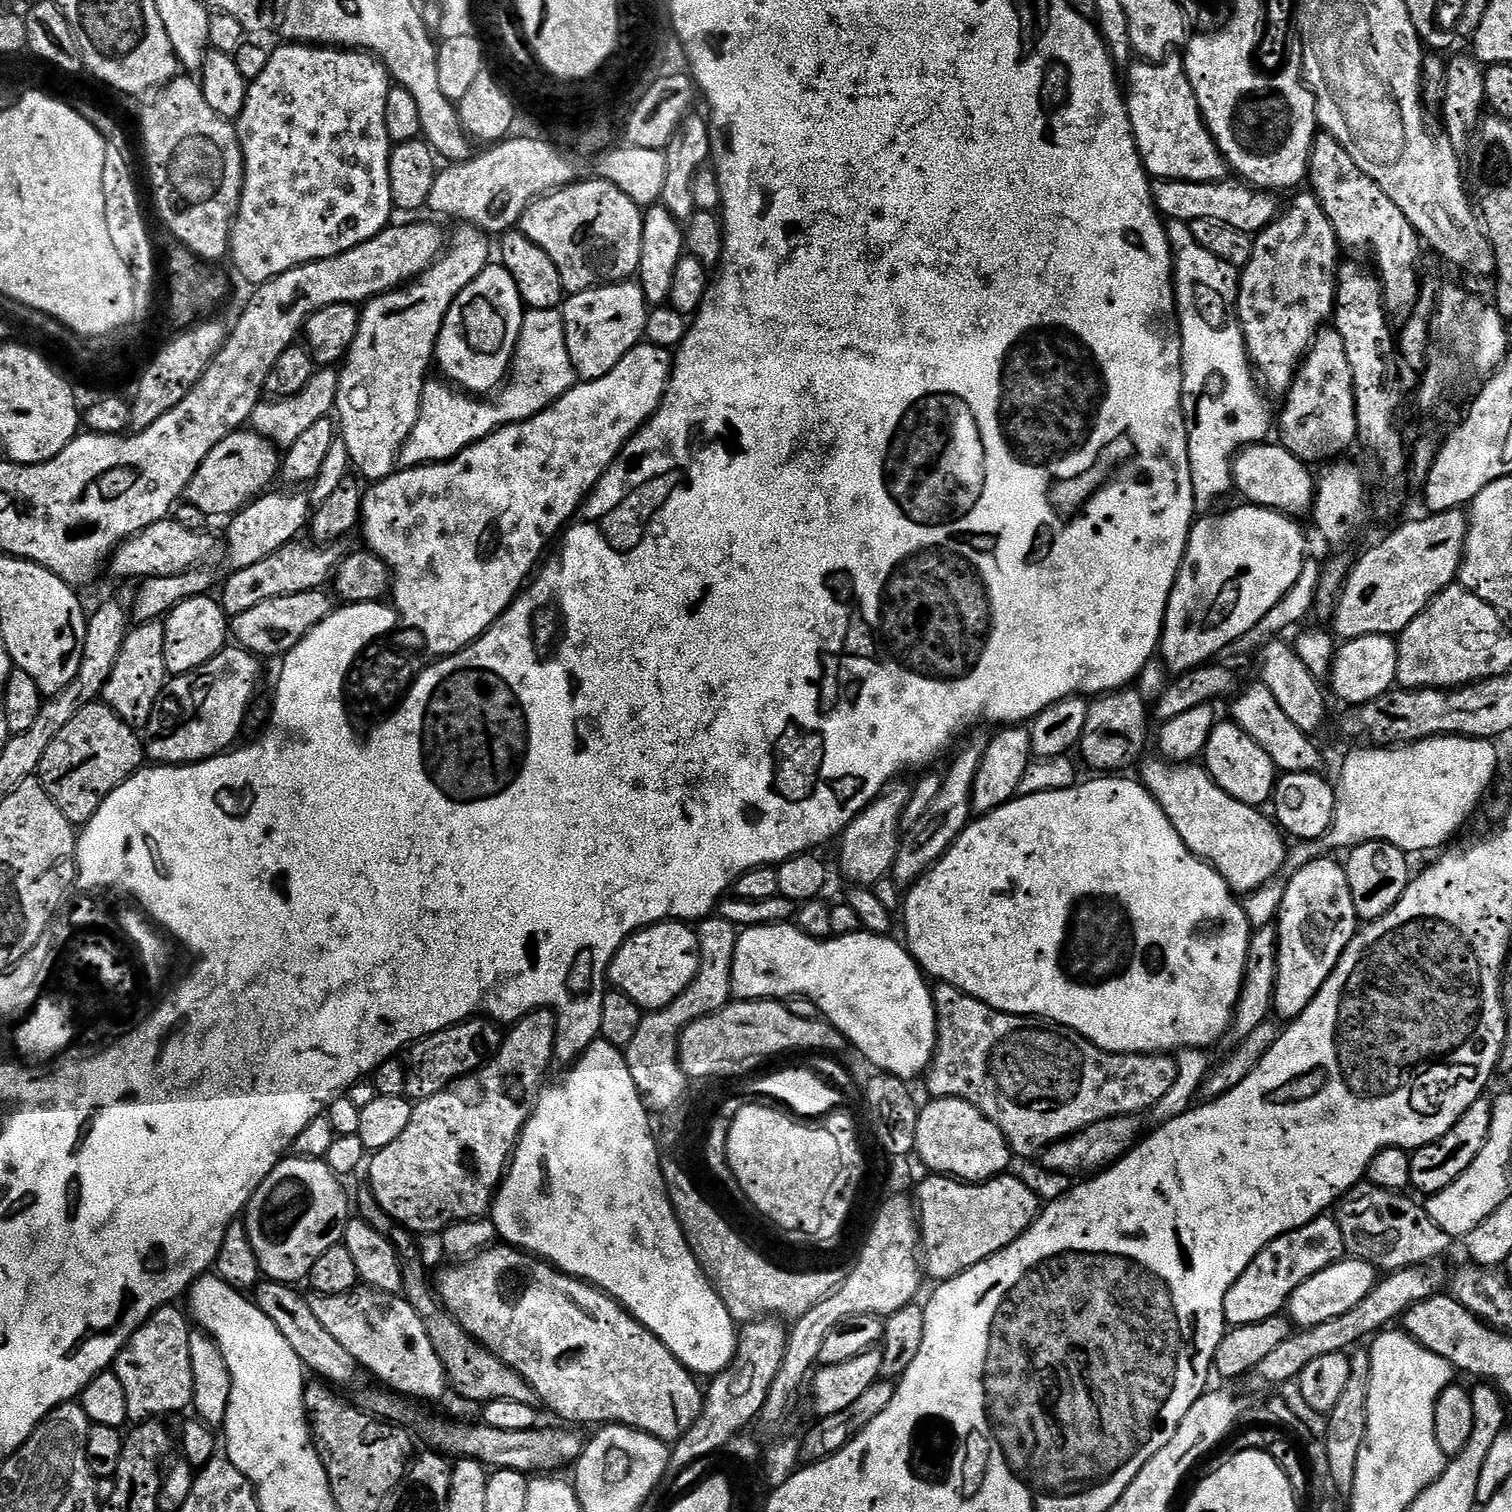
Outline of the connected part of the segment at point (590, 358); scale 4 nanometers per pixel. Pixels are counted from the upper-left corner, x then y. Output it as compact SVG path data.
M636 282L604 284L601 288L591 288L581 292L573 292L562 305L564 313L564 329L566 330L566 348L570 350L570 362L574 366L577 377L581 381L597 380L602 374L610 374L631 348L645 339L644 331L650 305L644 296L643 289Z

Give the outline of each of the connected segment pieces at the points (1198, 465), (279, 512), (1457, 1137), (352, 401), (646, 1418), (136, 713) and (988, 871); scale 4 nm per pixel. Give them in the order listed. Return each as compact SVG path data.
M1168 220L1166 227L1168 229L1168 241L1172 247L1172 259L1174 261L1174 287L1176 290L1176 315L1180 322L1180 355L1182 357L1182 367L1184 377L1182 378L1182 411L1184 422L1188 425L1188 453L1190 454L1190 474L1192 475L1192 485L1194 486L1194 498L1196 499L1197 509L1208 510L1212 503L1219 496L1224 496L1229 491L1233 491L1232 482L1232 462L1236 459L1237 452L1242 448L1247 448L1250 444L1262 444L1269 439L1268 431L1273 431L1274 416L1268 413L1268 404L1260 397L1261 389L1258 387L1257 377L1254 375L1254 365L1248 359L1248 348L1244 345L1244 331L1240 328L1240 320L1236 316L1236 292L1240 288L1240 272L1230 266L1230 262L1222 262L1210 250L1206 250L1194 238L1191 227L1183 220Z
M269 490L263 496L256 497L242 511L227 521L228 524L228 560L233 569L254 566L254 562L262 562L262 558L270 558L274 550L282 550L282 546L293 543L296 536L310 522L310 500L303 491L276 492Z
M1481 1098L1474 1102L1474 1106L1470 1110L1466 1110L1466 1114L1462 1114L1462 1118L1458 1118L1456 1125L1448 1131L1442 1138L1438 1138L1434 1142L1430 1142L1426 1146L1415 1149L1411 1153L1412 1158L1412 1182L1411 1187L1417 1188L1423 1194L1431 1194L1446 1190L1446 1186L1450 1186L1450 1182L1454 1182L1466 1170L1470 1170L1470 1162L1474 1162L1474 1158L1478 1158L1478 1154L1482 1154L1482 1146L1488 1137L1488 1127L1492 1121L1493 1101L1488 1098Z
M475 226L457 228L460 229L453 236L451 233L446 251L422 275L410 284L395 288L393 292L374 297L360 308L358 334L339 369L340 381L334 412L337 417L340 415L338 436L350 454L351 467L355 471L357 468L365 481L385 480L397 471L400 451L404 449L404 443L418 422L424 386L430 376L428 367L434 364L436 340L440 337L442 322L454 298L458 298L458 294L462 294L462 290L466 290L466 286L470 286L470 282L474 282L474 278L478 278L478 274L482 274L482 270L490 263L489 237Z
M489 1246L484 1249L483 1252L477 1252L475 1256L465 1259L463 1262L456 1262L453 1268L448 1268L449 1266L444 1266L435 1273L434 1276L434 1291L437 1296L440 1297L440 1303L444 1305L444 1309L450 1313L450 1315L458 1321L467 1331L470 1333L474 1339L477 1340L479 1344L484 1345L484 1347L489 1348L492 1353L496 1355L502 1362L506 1362L506 1366L510 1366L513 1370L516 1371L522 1378L526 1378L526 1382L530 1382L530 1386L537 1394L540 1396L540 1403L546 1409L549 1408L556 1416L561 1416L564 1421L572 1426L580 1426L576 1424L596 1424L595 1426L607 1426L609 1424L625 1424L627 1428L637 1428L640 1432L649 1432L654 1438L663 1440L665 1442L675 1442L683 1438L683 1436L690 1430L692 1426L696 1424L699 1414L704 1409L704 1399L705 1393L702 1391L702 1388L696 1384L698 1383L697 1377L693 1376L691 1372L688 1371L686 1366L682 1366L682 1362L678 1362L678 1358L674 1358L674 1354L670 1354L670 1350L666 1345L664 1345L660 1339L653 1334L649 1328L642 1326L635 1320L631 1314L626 1311L622 1305L616 1301L613 1296L608 1295L606 1292L600 1291L599 1288L595 1288L593 1284L587 1284L585 1280L578 1280L575 1276L567 1276L564 1272L559 1272L557 1268L552 1267L547 1260L542 1260L538 1256L533 1256L531 1252L521 1252L518 1248L513 1248L511 1246Z
M149 620L136 627L124 639L118 662L114 662L114 670L110 670L102 700L112 708L114 714L118 714L118 718L133 726L144 726L157 711L156 699L159 696L161 699L170 673L166 670L164 661L163 623L160 620Z
M1108 774L1108 775L1105 775L1105 776L1104 776L1104 777L1103 777L1103 778L1092 778L1092 779L1096 779L1096 780L1088 780L1088 781L1086 781L1086 782L1085 782L1085 784L1083 784L1083 782L1077 782L1077 783L1076 783L1076 784L1075 784L1075 785L1073 785L1073 787L1072 787L1072 788L1068 788L1068 789L1054 789L1054 790L1053 790L1053 791L1052 791L1052 792L1040 792L1040 793L1034 793L1034 794L1030 794L1030 795L1029 795L1029 796L1019 796L1019 795L1017 795L1017 797L1016 797L1016 799L1014 799L1014 800L1011 800L1011 801L1010 801L1010 802L1009 802L1009 804L1003 804L1003 806L1002 806L1002 807L1001 807L1001 808L999 808L999 809L998 809L998 810L994 810L994 811L993 811L993 812L989 812L989 813L987 813L987 814L984 814L984 815L981 815L981 816L980 816L980 817L979 817L979 818L976 818L976 819L973 819L973 820L972 820L972 821L971 821L971 823L969 823L969 825L968 825L968 827L967 827L967 828L965 828L965 830L964 830L964 833L962 833L962 835L960 835L960 836L959 836L959 837L958 837L958 839L957 839L957 840L955 840L955 841L954 841L954 843L952 843L952 847L951 847L951 848L949 848L949 850L948 850L948 853L947 853L947 854L945 854L945 855L944 855L944 856L943 856L943 857L942 857L942 858L941 858L941 859L940 859L940 861L939 861L939 862L937 862L937 864L935 864L935 865L934 865L934 866L933 866L933 867L932 867L932 868L931 868L931 869L930 869L930 871L928 871L928 872L927 872L927 874L926 874L926 875L925 875L925 876L923 876L923 877L922 877L922 878L921 878L921 880L917 880L917 881L916 881L916 883L915 883L915 884L913 884L913 885L911 885L911 887L909 887L909 888L908 888L908 889L907 889L907 892L906 892L906 899L905 899L905 900L904 900L904 901L903 901L903 904L902 904L902 917L903 917L903 916L904 916L904 932L905 932L905 934L906 934L906 935L908 935L908 940L907 940L907 939L906 939L906 947L907 947L907 949L908 949L908 951L909 951L909 952L911 952L911 953L912 953L912 956L913 956L913 958L915 958L915 960L916 960L916 963L917 963L917 964L919 964L919 966L920 966L920 971L921 971L921 972L923 972L923 973L925 973L925 974L927 974L927 975L928 975L928 976L929 976L929 977L931 977L931 979L932 979L932 980L933 980L933 981L936 981L936 982L939 982L939 983L942 983L942 984L949 984L949 985L950 985L950 986L954 986L954 987L955 987L955 988L957 988L957 989L958 989L958 990L962 990L962 991L963 991L963 992L965 992L965 993L966 993L966 994L967 994L967 995L968 995L968 996L972 996L972 997L973 997L973 998L975 998L975 1000L977 1000L977 1001L978 1001L978 1002L982 1002L982 1003L983 1003L983 1004L985 1004L985 1005L986 1005L986 1006L990 1006L990 1007L991 1007L991 1008L993 1008L993 1009L994 1009L994 1010L998 1010L998 1011L999 1011L999 1012L1009 1012L1009 1013L1010 1013L1010 1014L1014 1014L1014 1015L1015 1015L1015 1016L1039 1016L1039 1017L1041 1017L1041 1018L1043 1018L1043 1019L1045 1019L1045 1020L1047 1020L1047 1021L1049 1021L1049 1022L1051 1022L1051 1023L1053 1023L1053 1024L1061 1024L1061 1025L1062 1025L1062 1026L1066 1026L1066 1027L1067 1027L1067 1028L1069 1028L1069 1029L1070 1029L1070 1030L1074 1030L1074 1031L1075 1031L1075 1032L1077 1032L1077 1033L1078 1033L1078 1034L1082 1034L1082 1035L1083 1035L1083 1036L1084 1036L1084 1037L1086 1037L1086 1038L1087 1038L1087 1040L1088 1040L1088 1041L1090 1041L1090 1043L1091 1043L1091 1044L1093 1044L1093 1045L1094 1045L1094 1046L1098 1046L1098 1047L1099 1047L1099 1048L1101 1048L1101 1049L1102 1049L1102 1050L1106 1050L1106 1051L1107 1051L1107 1052L1125 1052L1125 1054L1176 1054L1176 1053L1177 1053L1177 1052L1178 1052L1178 1051L1180 1051L1180 1049L1184 1049L1184 1048L1199 1048L1199 1049L1205 1049L1205 1050L1208 1050L1208 1049L1211 1049L1211 1047L1210 1047L1210 1046L1211 1046L1211 1044L1216 1044L1216 1043L1218 1043L1218 1042L1219 1042L1219 1040L1221 1040L1221 1041L1223 1041L1223 1040L1224 1040L1224 1039L1225 1039L1225 1037L1227 1037L1227 1035L1228 1035L1228 1029L1229 1029L1229 1028L1231 1028L1231 1027L1232 1027L1232 1015L1234 1015L1234 1014L1235 1014L1235 1012L1236 1012L1236 1004L1237 1004L1237 1002L1239 1002L1239 1000L1240 1000L1240 991L1241 991L1241 990L1242 990L1242 986L1243 986L1243 985L1244 985L1244 971L1245 971L1245 970L1246 970L1246 958L1247 958L1247 957L1248 957L1248 951L1249 951L1249 950L1250 950L1250 944L1251 944L1251 942L1252 942L1252 933L1253 933L1253 931L1254 931L1254 929L1253 929L1253 926L1252 926L1252 924L1251 924L1251 922L1250 922L1250 921L1248 921L1248 915L1247 915L1247 914L1246 914L1246 910L1245 910L1245 909L1244 909L1244 906L1243 906L1243 903L1241 903L1241 901L1240 901L1240 900L1239 900L1239 899L1238 899L1238 896L1237 896L1237 893L1235 893L1235 892L1233 892L1233 890L1232 890L1232 887L1230 887L1230 885L1229 885L1229 884L1228 884L1228 883L1226 883L1226 882L1225 882L1225 880L1224 880L1224 879L1223 879L1223 878L1222 878L1222 874L1218 874L1218 870L1217 870L1217 869L1216 869L1216 868L1213 868L1213 867L1212 867L1212 865L1210 865L1210 864L1208 864L1208 863L1207 863L1207 862L1205 862L1205 860L1201 860L1201 859L1200 859L1200 857L1198 857L1198 856L1195 856L1195 854L1194 854L1194 853L1193 853L1193 852L1192 852L1192 851L1191 851L1191 850L1189 850L1189 849L1188 849L1188 847L1186 847L1186 845L1184 845L1184 843L1183 843L1183 842L1182 842L1182 838L1181 838L1181 837L1180 837L1180 835L1179 835L1179 834L1178 834L1178 830L1174 830L1174 826L1173 826L1173 825L1172 825L1172 823L1171 823L1171 822L1170 822L1170 818L1166 818L1166 814L1165 814L1165 813L1164 813L1164 811L1163 811L1163 810L1162 810L1162 806L1161 806L1161 805L1160 805L1160 803L1158 803L1158 801L1157 801L1157 800L1155 800L1155 799L1154 799L1154 797L1153 797L1153 796L1152 796L1152 795L1151 795L1151 794L1150 794L1150 793L1148 793L1148 790L1147 790L1147 788L1145 788L1145 787L1144 787L1144 785L1143 785L1143 783L1141 783L1141 781L1140 781L1140 780L1139 780L1139 779L1136 779L1136 780L1123 780L1123 779L1124 779L1124 778L1125 778L1125 777L1124 777L1124 776L1123 776L1123 775L1120 775L1120 774Z

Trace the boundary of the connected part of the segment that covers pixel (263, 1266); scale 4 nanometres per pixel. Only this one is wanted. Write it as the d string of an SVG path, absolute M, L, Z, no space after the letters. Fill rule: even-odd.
M293 1155L281 1160L279 1166L264 1179L262 1186L254 1190L242 1219L250 1234L250 1246L254 1246L254 1254L258 1254L260 1271L267 1279L290 1285L295 1285L296 1280L307 1281L314 1262L318 1262L326 1250L343 1241L350 1219L350 1196L344 1193L340 1184L343 1184L341 1177L332 1173L324 1160L304 1160Z

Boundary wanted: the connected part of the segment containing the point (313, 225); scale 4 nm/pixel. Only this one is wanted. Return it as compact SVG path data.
M295 42L281 43L281 48L272 48L268 61L266 62L266 70L262 70L262 74L258 74L258 78L254 78L248 86L246 94L246 102L242 106L239 116L234 121L236 129L236 137L240 143L240 149L244 155L244 185L242 186L242 194L240 195L240 210L236 213L236 219L232 221L232 242L230 245L230 260L236 263L236 268L252 283L252 286L265 284L268 280L272 280L275 276L280 276L283 272L294 270L303 264L314 264L317 260L325 260L326 258L334 258L338 254L342 254L346 250L350 250L354 246L358 246L362 242L366 242L370 238L374 238L383 228L389 227L391 218L394 215L392 207L392 195L390 194L390 154L393 150L392 140L388 136L386 130L386 100L388 92L394 87L393 81L388 74L388 68L381 60L376 59L371 52L363 50L341 50L335 46L309 46L307 44L297 44Z

